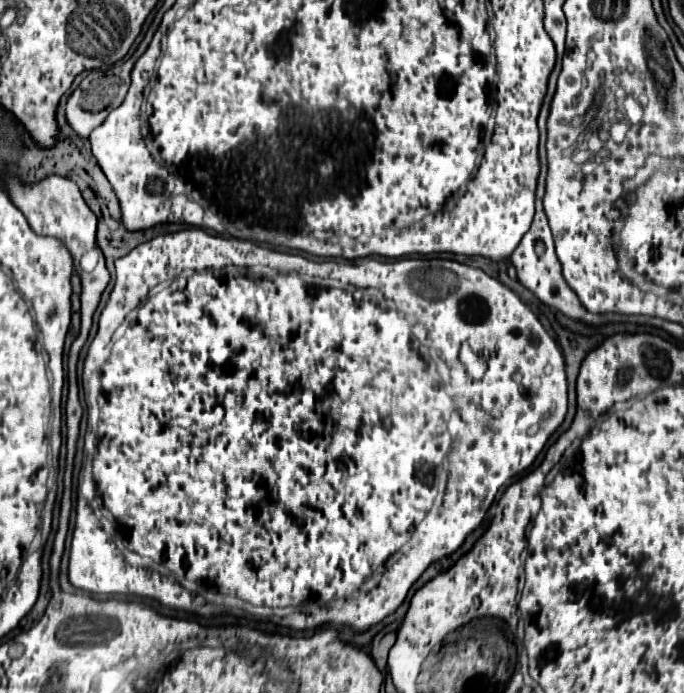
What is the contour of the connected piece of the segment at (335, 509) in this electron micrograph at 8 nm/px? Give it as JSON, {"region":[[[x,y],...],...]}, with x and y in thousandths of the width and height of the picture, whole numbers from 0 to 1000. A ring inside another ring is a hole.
{"region":[[[279,328],[232,339],[200,354],[192,365],[168,377],[168,388],[168,414],[145,457],[143,478],[130,499],[120,540],[129,615],[113,711],[127,723],[114,717],[110,730],[113,746],[101,795],[101,841],[124,856],[200,859],[224,864],[247,879],[268,879],[297,890],[313,887],[316,876],[262,841],[279,838],[326,859],[344,859],[367,873],[402,879],[425,873],[449,876],[463,870],[463,876],[475,876],[475,887],[446,885],[446,902],[428,899],[423,908],[452,911],[490,899],[516,908],[516,913],[534,913],[589,873],[601,844],[621,824],[618,818],[665,798],[677,786],[683,772],[703,758],[727,709],[782,665],[797,645],[797,636],[823,610],[829,596],[826,521],[814,495],[791,469],[787,455],[744,414],[715,400],[709,391],[668,377],[614,371],[564,375],[539,369],[525,380],[491,380],[490,375],[468,380],[440,368],[387,359],[368,348],[329,345]],[[268,388],[282,388],[282,394],[265,397]],[[569,431],[577,434],[586,452]],[[677,492],[683,492],[694,506],[715,512],[715,535],[703,548],[686,544],[671,518]],[[718,590],[728,592],[731,599],[718,599]],[[171,769],[186,784],[186,792],[209,804],[224,804],[227,810],[232,807],[232,812],[256,833],[186,815],[171,792]]]}

